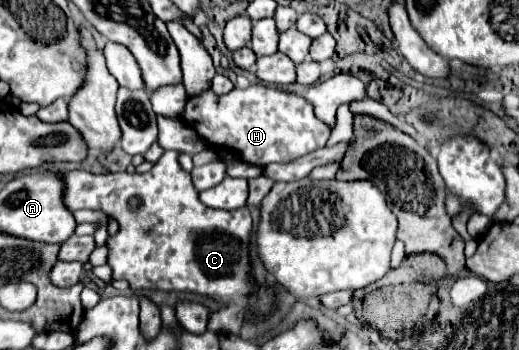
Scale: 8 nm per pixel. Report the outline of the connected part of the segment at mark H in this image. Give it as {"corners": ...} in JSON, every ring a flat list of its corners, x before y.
{"corners":[[262,84,248,86,246,90,234,88,232,92,222,94,222,96,218,96,212,90,208,90,208,92,204,92,204,94,194,96,194,98,188,100,182,118,192,128,196,128,196,132,208,144,236,150,242,156,244,162,256,164,256,166,262,166,262,168,266,164,272,164,272,162,292,162,292,160,308,154,308,152,324,148,326,142,328,142,328,138,330,138,330,128,322,120,316,118,314,108,312,108,310,102,306,102,302,96,288,94,284,90,268,88,268,86,262,86]]}

